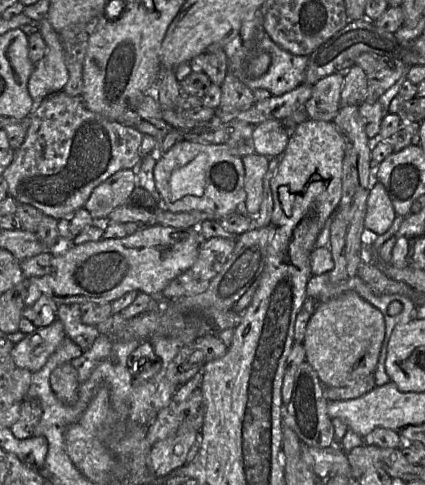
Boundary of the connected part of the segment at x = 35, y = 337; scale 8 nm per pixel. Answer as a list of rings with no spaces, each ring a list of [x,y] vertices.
[[[58,318],[49,326],[27,334],[16,343],[11,351],[11,357],[17,367],[27,369],[31,373],[37,372],[65,337],[63,323]]]

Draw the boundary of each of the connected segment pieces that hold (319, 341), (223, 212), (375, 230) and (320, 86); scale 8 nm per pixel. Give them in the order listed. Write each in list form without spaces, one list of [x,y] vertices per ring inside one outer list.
[[[349,290],[317,304],[303,340],[306,361],[325,387],[354,384],[374,373],[384,335],[385,322],[381,311],[357,292]]]
[[[183,140],[158,157],[154,167],[154,180],[161,196],[163,208],[172,213],[201,211],[213,214],[221,221],[242,208],[246,199],[244,189],[245,169],[242,158],[234,155],[227,145],[203,144]]]
[[[374,180],[367,198],[364,227],[373,234],[382,234],[392,225],[395,210],[383,184]]]
[[[343,73],[330,74],[312,86],[312,95],[305,104],[308,119],[333,122],[341,108],[343,75]]]

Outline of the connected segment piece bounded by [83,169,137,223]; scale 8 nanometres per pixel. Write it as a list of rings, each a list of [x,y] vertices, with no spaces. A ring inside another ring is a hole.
[[[120,170],[93,190],[83,208],[97,223],[105,222],[109,214],[122,205],[136,187],[136,170]]]

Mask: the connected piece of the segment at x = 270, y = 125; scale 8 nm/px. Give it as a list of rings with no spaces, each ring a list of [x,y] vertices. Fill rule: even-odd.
[[[268,120],[256,125],[252,137],[255,153],[270,158],[281,156],[288,144],[290,132],[279,120]]]

